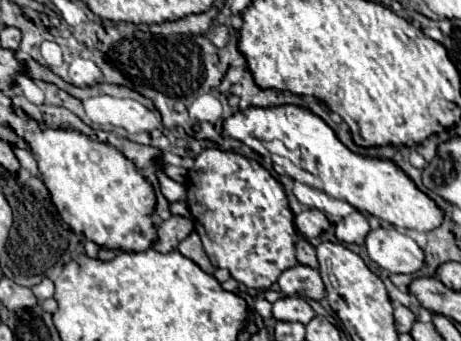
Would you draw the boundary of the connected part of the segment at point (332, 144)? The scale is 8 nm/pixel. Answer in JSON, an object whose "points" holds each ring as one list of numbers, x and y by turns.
{"points":[[291,104,273,108,249,108,245,112,229,116,223,122,223,134,255,150,257,140,267,142,275,138,281,140,287,148,299,148,301,168,323,182,325,194,349,202,359,212,377,216,399,230,409,228,417,232,429,232,443,224,443,210,425,192,421,192,395,162,349,152,349,148,337,140,335,132,307,108]]}

